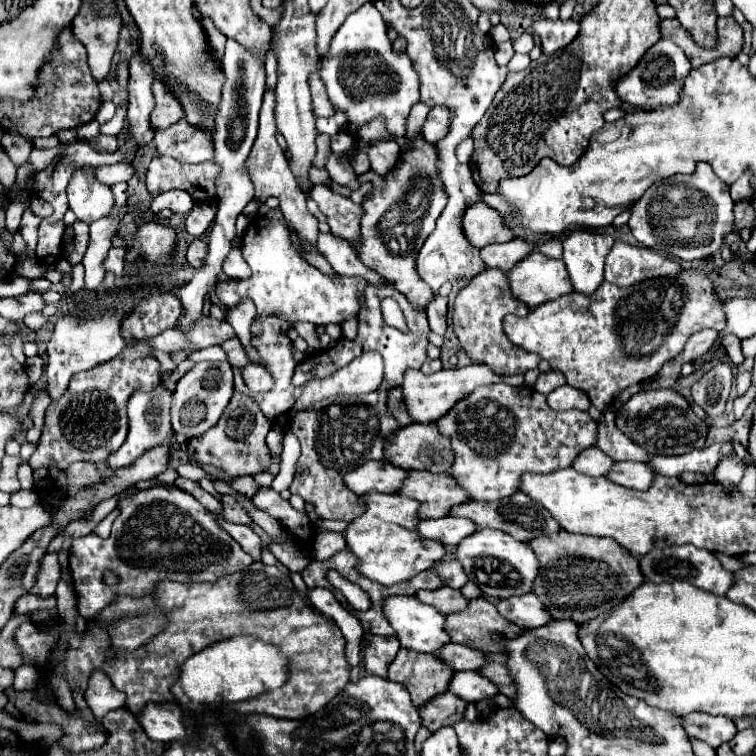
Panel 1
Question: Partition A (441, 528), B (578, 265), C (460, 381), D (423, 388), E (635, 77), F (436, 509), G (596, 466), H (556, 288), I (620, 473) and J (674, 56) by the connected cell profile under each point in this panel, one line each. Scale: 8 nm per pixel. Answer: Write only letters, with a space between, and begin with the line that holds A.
A
B
C D
E J
F
G
H
I

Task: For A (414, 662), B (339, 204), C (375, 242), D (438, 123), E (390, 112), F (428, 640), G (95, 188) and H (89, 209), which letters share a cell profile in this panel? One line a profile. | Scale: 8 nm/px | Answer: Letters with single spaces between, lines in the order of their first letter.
A
B
C
D
E
F
G H

